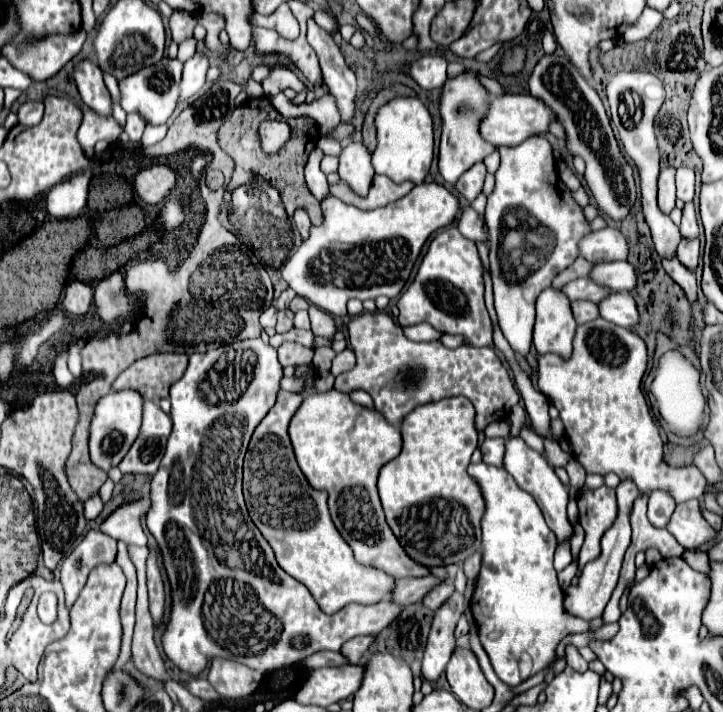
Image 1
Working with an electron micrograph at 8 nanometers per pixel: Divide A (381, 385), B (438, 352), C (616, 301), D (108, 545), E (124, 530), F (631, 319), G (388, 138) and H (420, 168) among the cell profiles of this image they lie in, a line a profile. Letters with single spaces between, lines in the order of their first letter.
A B
C F
D
E
G H

